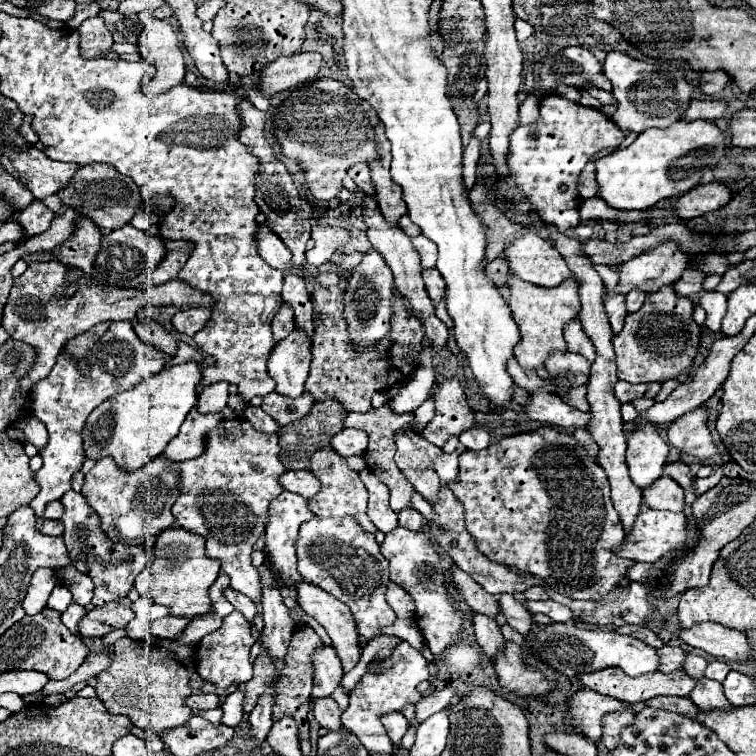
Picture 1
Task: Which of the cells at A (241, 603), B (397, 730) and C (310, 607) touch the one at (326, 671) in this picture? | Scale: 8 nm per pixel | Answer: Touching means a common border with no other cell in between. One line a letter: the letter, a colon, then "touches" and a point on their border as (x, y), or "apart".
A: apart
B: apart
C: touches (338, 657)

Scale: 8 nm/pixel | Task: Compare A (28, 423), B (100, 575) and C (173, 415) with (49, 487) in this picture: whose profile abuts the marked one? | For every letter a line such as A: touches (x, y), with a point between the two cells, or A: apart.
A: touches (46, 429)
B: touches (64, 493)
C: touches (107, 400)

